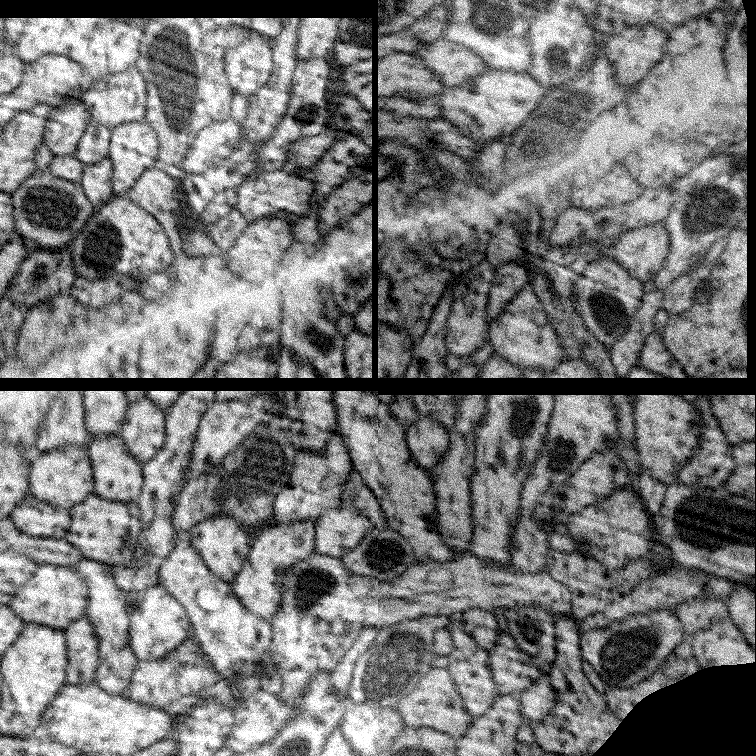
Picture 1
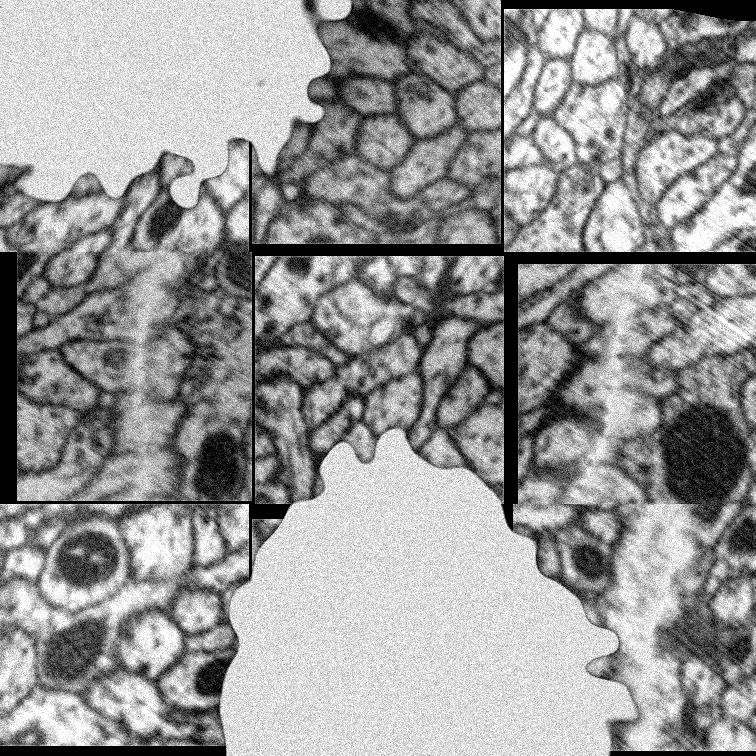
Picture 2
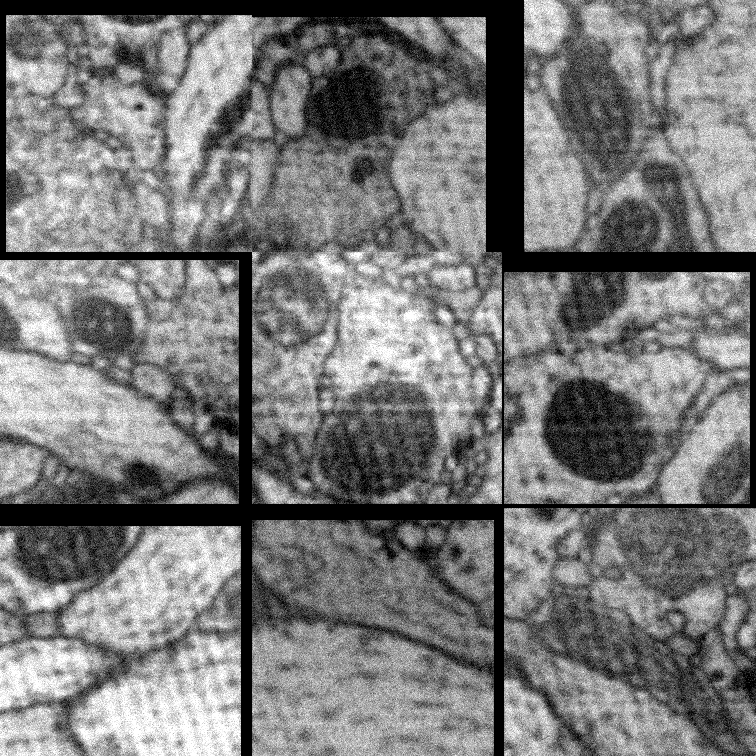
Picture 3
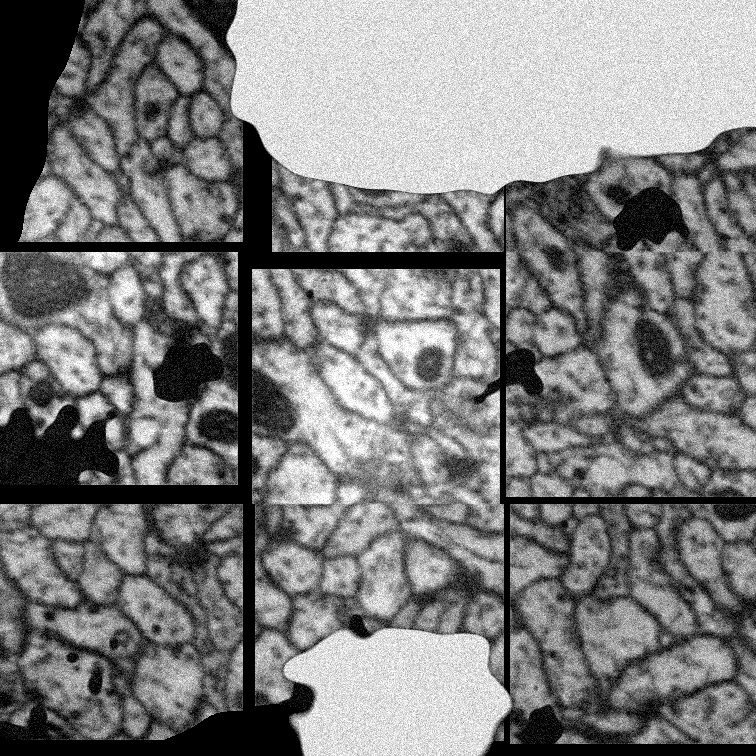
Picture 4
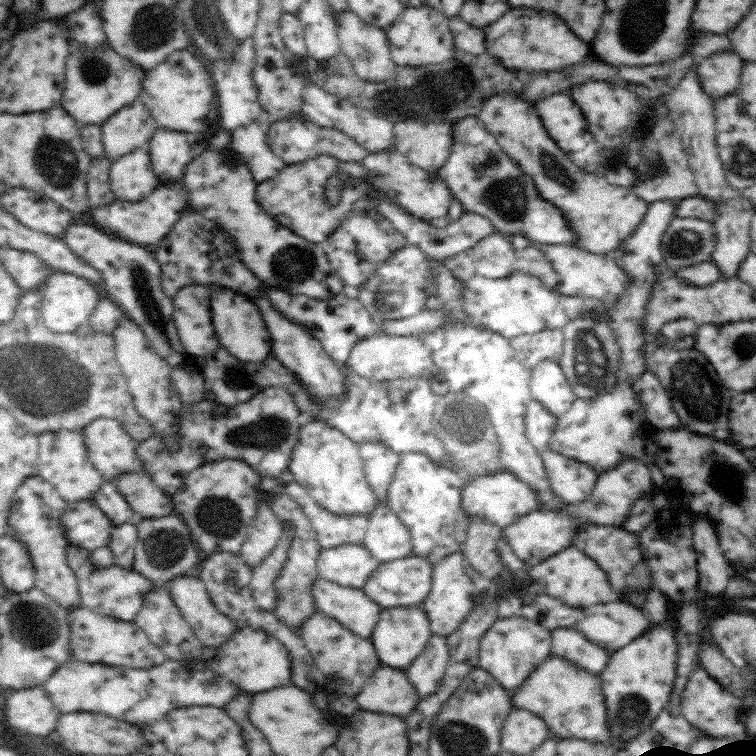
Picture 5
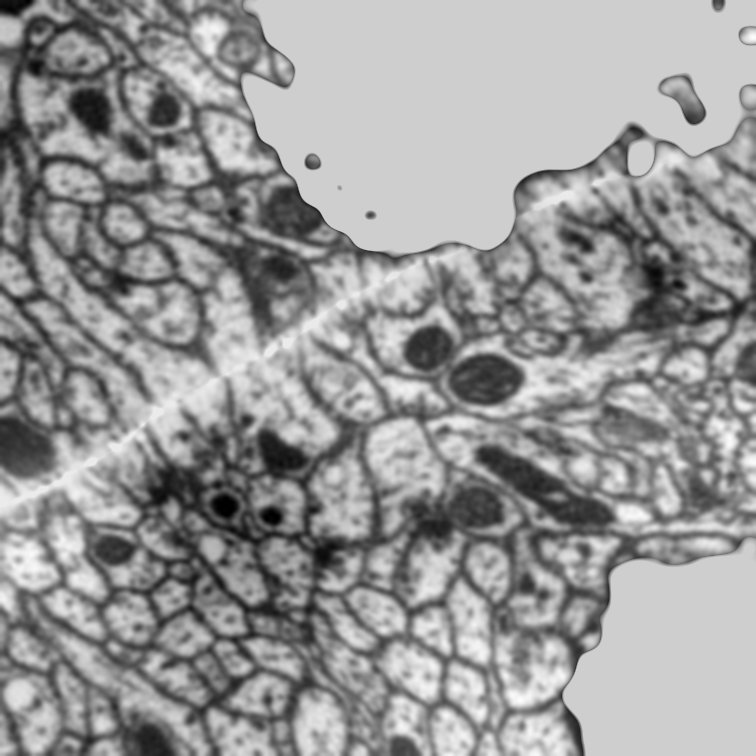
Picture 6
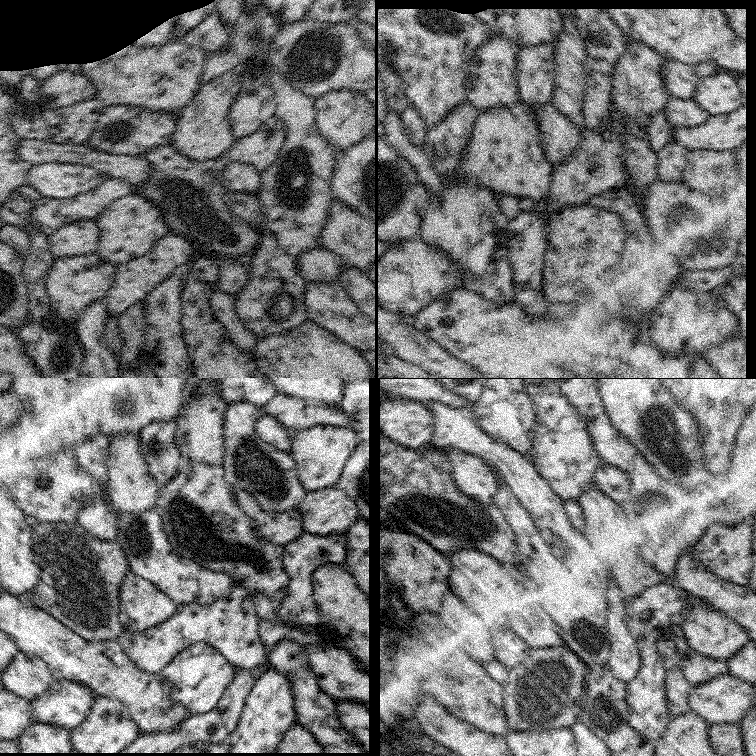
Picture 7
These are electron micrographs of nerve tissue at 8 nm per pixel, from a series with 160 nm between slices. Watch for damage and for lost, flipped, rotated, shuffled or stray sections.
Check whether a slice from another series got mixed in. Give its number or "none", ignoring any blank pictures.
3

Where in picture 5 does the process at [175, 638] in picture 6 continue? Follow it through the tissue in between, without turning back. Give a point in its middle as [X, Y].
[123, 544]

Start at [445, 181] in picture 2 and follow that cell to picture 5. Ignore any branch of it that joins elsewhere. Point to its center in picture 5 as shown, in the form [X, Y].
[295, 606]

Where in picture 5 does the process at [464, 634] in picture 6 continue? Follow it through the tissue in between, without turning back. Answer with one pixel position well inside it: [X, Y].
[427, 497]

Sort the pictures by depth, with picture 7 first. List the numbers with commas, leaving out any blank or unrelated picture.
7, 1, 5, 2, 4, 6

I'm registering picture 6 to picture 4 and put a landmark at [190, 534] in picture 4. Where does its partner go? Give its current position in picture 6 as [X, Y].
[290, 599]

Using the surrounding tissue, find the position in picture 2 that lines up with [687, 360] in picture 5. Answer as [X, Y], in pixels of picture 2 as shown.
[717, 547]

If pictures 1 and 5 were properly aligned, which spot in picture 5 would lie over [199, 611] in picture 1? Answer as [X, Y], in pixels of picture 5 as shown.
[574, 534]

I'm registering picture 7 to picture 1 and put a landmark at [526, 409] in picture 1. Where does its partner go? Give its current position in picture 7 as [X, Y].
[439, 312]

